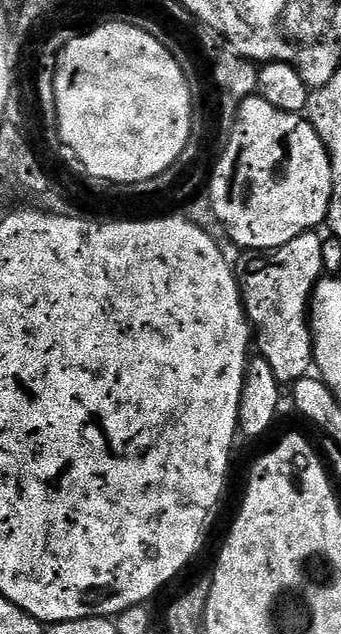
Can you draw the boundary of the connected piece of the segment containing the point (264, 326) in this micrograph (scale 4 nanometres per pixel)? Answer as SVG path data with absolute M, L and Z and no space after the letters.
M316 230L305 231L295 241L276 247L270 251L245 251L241 260L236 260L235 274L237 285L241 290L241 303L245 306L245 316L249 319L252 338L255 340L255 351L260 358L271 365L271 373L283 385L306 378L314 370L313 329L309 318L309 300L313 291L323 277L325 267L325 247L317 236Z

